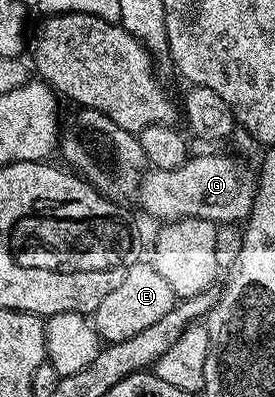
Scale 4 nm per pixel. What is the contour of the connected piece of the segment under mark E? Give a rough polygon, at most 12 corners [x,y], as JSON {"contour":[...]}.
{"contour":[[134,266],[91,313],[102,341],[155,326],[178,300],[157,268]]}

